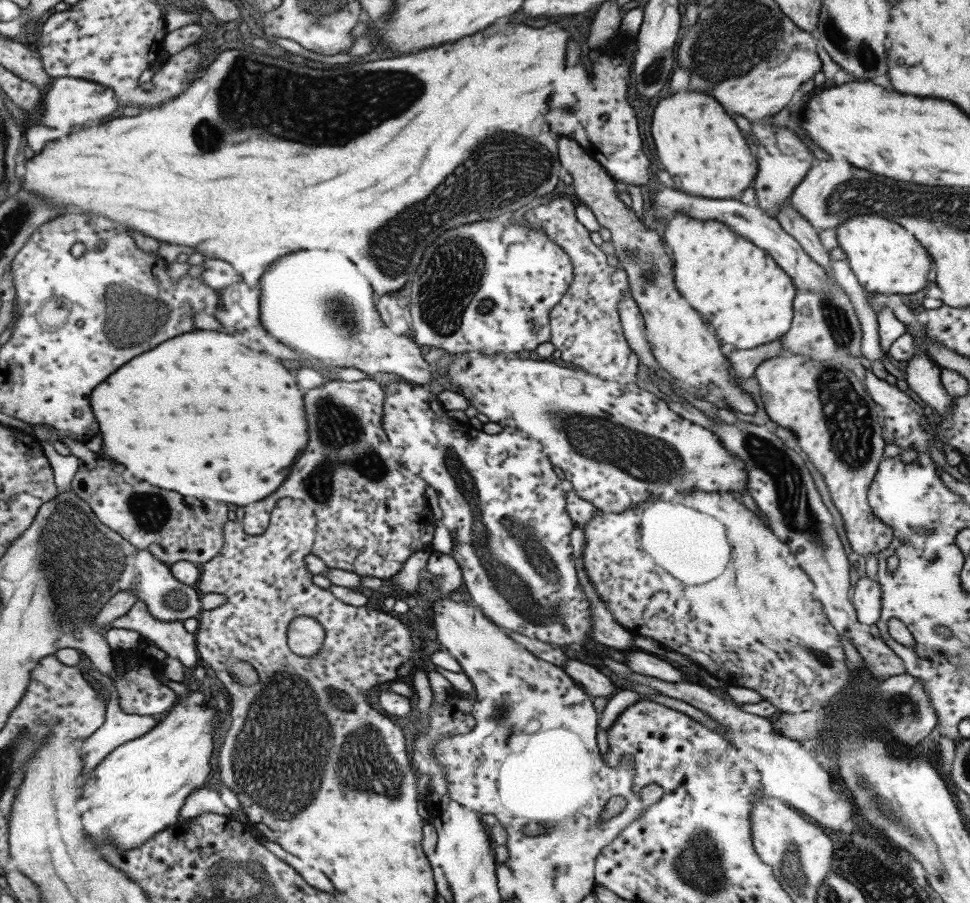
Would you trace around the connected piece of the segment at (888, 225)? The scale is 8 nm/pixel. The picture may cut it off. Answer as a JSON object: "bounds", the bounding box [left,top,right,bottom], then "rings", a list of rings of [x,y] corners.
{"bounds":[836,216,933,295],"rings":[[[852,216],[844,219],[840,226],[836,227],[838,245],[846,253],[847,263],[856,275],[858,282],[870,293],[886,295],[911,295],[922,290],[932,282],[933,264],[932,257],[922,244],[908,233],[900,224],[887,218],[874,216]]]}

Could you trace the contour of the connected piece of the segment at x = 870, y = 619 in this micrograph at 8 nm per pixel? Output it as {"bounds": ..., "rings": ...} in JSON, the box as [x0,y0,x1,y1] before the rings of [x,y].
{"bounds":[852,577,881,627],"rings":[[[863,577],[856,583],[854,594],[852,594],[852,604],[862,624],[869,627],[878,622],[881,613],[881,598],[881,586],[877,580]]]}

